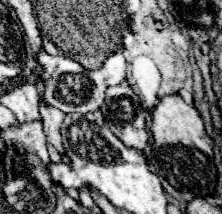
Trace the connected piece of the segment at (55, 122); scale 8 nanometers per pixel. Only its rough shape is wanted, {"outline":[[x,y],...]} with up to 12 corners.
{"outline":[[40,102],[40,118],[48,142],[64,156],[70,164],[66,156],[60,126],[64,114],[58,108],[48,108]]}

